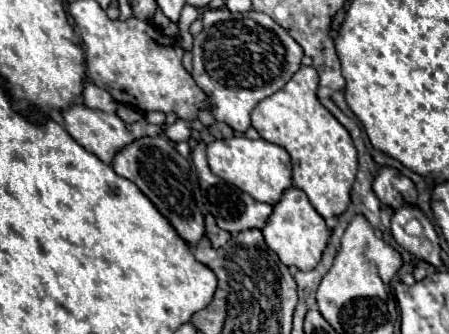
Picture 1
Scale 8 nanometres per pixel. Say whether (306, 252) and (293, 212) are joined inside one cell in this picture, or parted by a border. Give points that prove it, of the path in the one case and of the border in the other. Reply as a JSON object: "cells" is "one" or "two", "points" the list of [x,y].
{"cells":"one","points":[[296,233]]}

